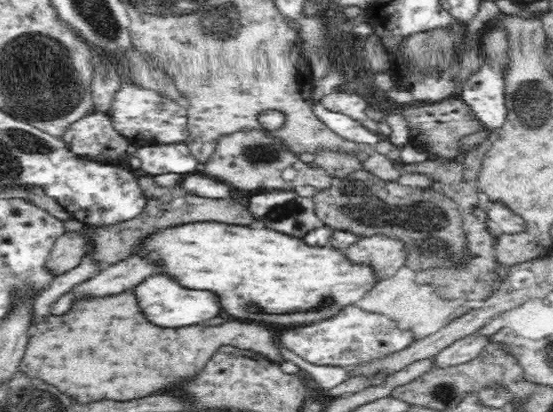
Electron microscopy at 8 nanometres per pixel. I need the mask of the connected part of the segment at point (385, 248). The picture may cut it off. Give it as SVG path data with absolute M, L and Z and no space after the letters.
M375 234L371 237L362 237L356 244L346 250L346 256L354 260L354 264L370 264L373 272L378 274L378 281L391 279L404 266L407 248L400 240Z

